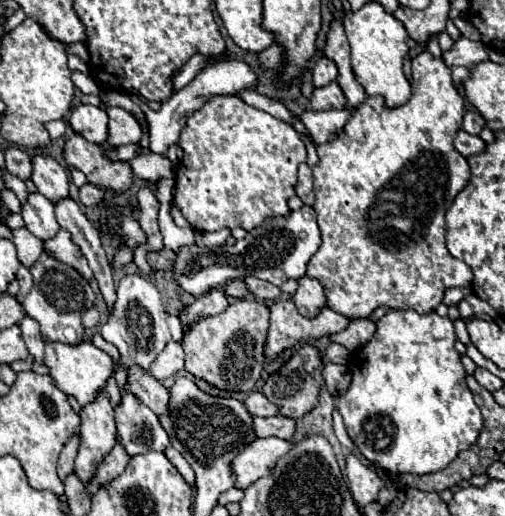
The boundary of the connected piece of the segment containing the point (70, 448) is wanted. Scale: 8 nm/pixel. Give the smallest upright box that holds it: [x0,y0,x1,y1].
[57,433,79,479]

